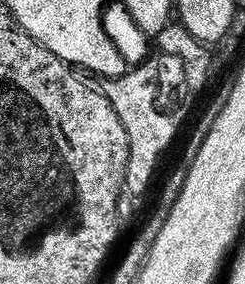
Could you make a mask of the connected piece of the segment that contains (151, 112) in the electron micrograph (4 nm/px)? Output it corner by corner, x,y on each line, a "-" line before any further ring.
175,21
168,22
159,31
158,38
163,39
163,51
149,56
140,67
132,66
116,79
103,79
101,83
103,96
111,102
113,109
117,109
117,117
121,117
121,125
125,125
129,137
131,152
125,173
128,196
146,193
163,150
186,121
199,90
207,83
209,51
204,44
196,41

